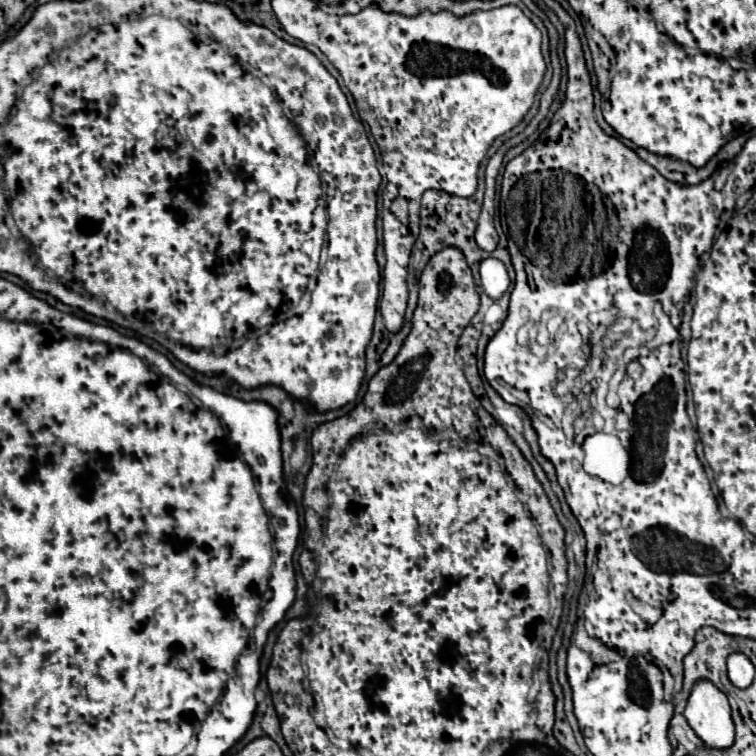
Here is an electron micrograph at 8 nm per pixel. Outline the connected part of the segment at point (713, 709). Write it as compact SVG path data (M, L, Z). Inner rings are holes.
M698 679L692 685L686 711L690 727L696 735L716 749L724 749L734 741L734 723L726 695L708 679Z

